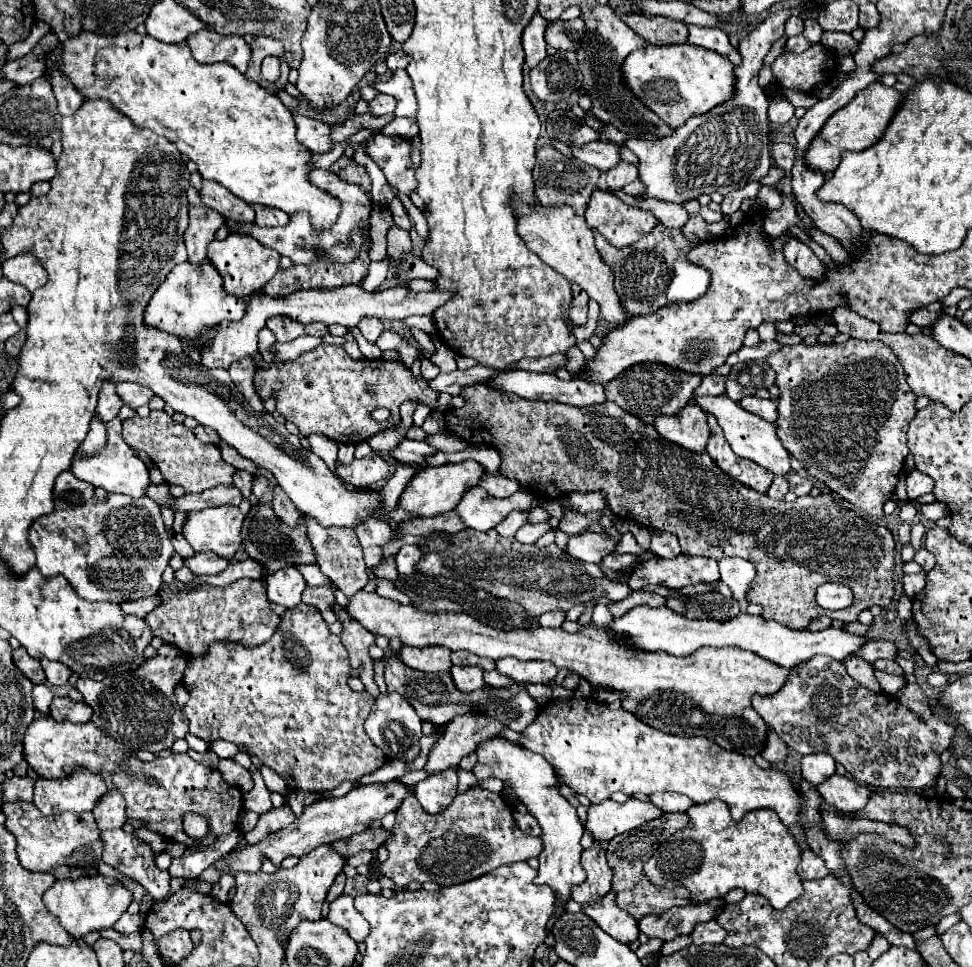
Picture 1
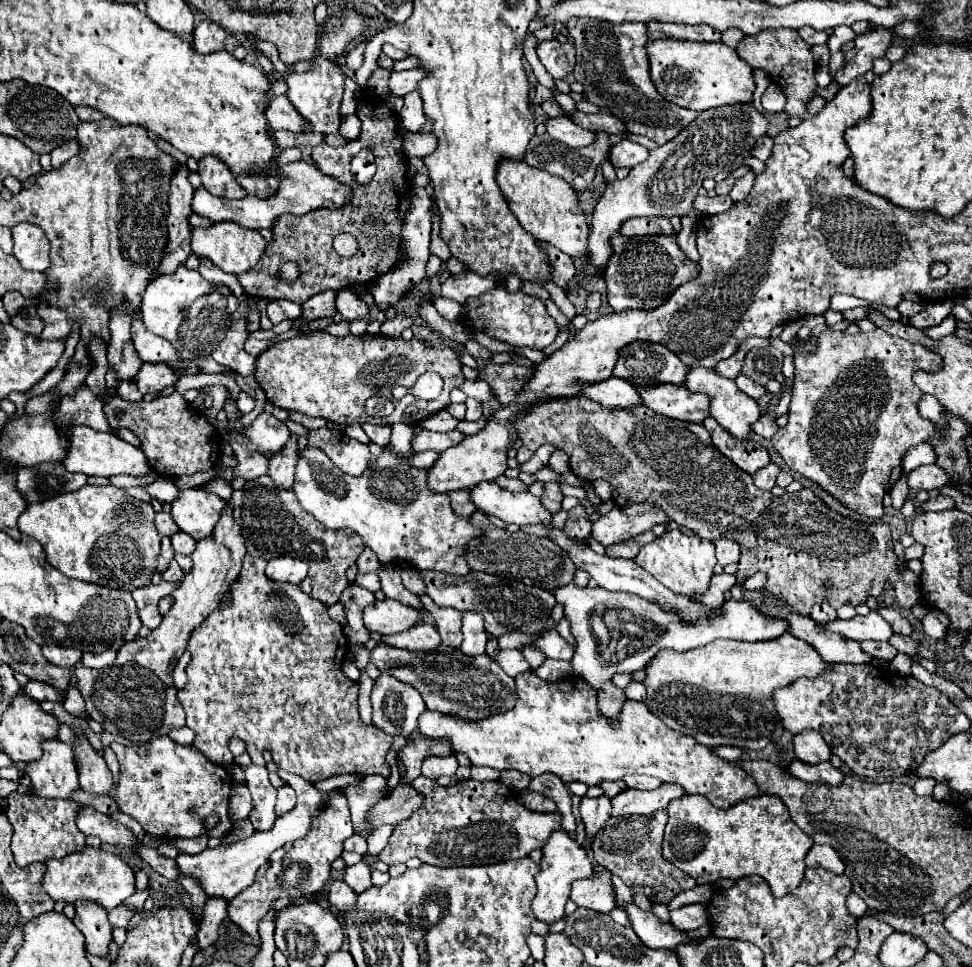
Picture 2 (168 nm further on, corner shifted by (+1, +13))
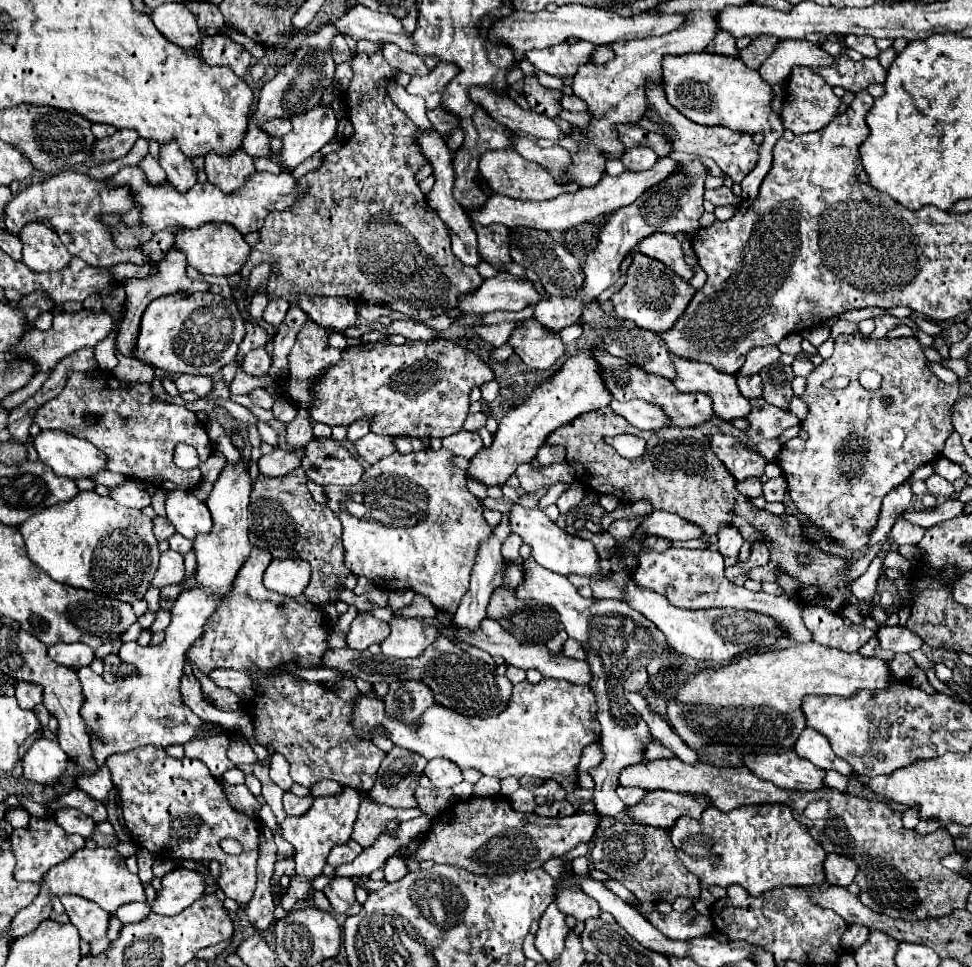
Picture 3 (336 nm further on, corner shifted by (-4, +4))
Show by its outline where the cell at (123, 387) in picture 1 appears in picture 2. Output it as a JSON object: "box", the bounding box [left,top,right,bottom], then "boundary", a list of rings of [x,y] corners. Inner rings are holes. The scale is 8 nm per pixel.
{"box":[135,363,179,395],"boundary":[[[145,363],[135,377],[135,383],[143,395],[161,391],[169,385],[175,385],[177,381],[179,381],[179,373],[163,363]]]}

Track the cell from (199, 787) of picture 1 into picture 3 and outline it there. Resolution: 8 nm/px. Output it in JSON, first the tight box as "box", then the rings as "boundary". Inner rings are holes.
{"box":[108,748,260,904],"boundary":[[[138,748],[122,756],[110,756],[108,768],[112,782],[118,788],[122,812],[132,840],[142,848],[170,860],[220,860],[222,874],[218,880],[220,890],[246,904],[256,888],[256,858],[260,822],[236,812],[224,790],[222,782],[210,774],[206,764],[192,758],[172,758],[164,748]],[[222,838],[236,838],[242,844],[242,854],[230,856],[220,848]]]}

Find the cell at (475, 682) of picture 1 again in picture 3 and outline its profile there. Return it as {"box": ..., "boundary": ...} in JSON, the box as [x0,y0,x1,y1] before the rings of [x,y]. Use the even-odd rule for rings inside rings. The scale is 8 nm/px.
{"box":[454,514,510,632],"boundary":[[[504,514],[502,516],[502,522],[498,528],[494,528],[494,536],[482,544],[482,548],[478,550],[478,558],[476,558],[476,564],[474,564],[474,570],[472,570],[472,582],[470,582],[470,588],[468,592],[464,594],[456,614],[454,614],[454,624],[458,624],[460,628],[468,628],[470,632],[476,632],[480,628],[480,622],[486,618],[486,606],[488,606],[488,600],[490,600],[490,594],[494,588],[502,586],[502,572],[504,572],[504,560],[502,560],[502,554],[500,554],[500,546],[504,542],[504,538],[510,534],[510,528],[508,528],[508,516]]]}

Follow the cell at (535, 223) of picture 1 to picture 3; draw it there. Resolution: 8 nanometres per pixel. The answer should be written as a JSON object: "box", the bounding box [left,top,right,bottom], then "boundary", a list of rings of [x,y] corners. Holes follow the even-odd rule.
{"box":[480,150,580,200],"boundary":[[[490,150],[480,158],[480,174],[484,176],[486,184],[504,196],[516,198],[516,200],[552,200],[558,194],[564,192],[576,192],[580,186],[578,184],[558,184],[544,168],[540,168],[534,162],[524,160],[516,150]]]}

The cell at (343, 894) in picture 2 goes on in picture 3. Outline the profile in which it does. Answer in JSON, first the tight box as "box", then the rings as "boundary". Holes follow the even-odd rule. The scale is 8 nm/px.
{"box":[324,878,356,914],"boundary":[[[332,878],[330,884],[324,888],[324,894],[328,896],[336,914],[344,914],[356,902],[354,882],[350,878]]]}

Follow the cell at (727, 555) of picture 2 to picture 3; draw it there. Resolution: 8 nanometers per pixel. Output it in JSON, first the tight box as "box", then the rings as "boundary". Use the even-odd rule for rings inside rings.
{"box":[718,526,744,558],"boundary":[[[722,526],[720,528],[720,532],[718,532],[718,552],[724,558],[738,556],[742,544],[744,544],[744,540],[742,540],[742,536],[736,528],[732,528],[732,526]]]}

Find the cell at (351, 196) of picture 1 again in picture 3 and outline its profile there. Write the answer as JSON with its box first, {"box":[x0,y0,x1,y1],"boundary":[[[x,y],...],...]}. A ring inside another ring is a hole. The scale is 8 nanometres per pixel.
{"box":[102,166,306,248],"boundary":[[[130,166],[130,168],[122,168],[116,176],[110,178],[110,186],[122,186],[128,184],[134,200],[142,206],[142,220],[146,224],[144,234],[140,238],[134,238],[134,234],[128,228],[120,226],[118,216],[102,216],[102,220],[108,224],[112,236],[114,236],[114,244],[118,248],[126,248],[126,246],[136,246],[142,244],[146,240],[152,238],[152,234],[156,234],[158,230],[166,228],[166,226],[184,226],[184,228],[198,228],[202,224],[208,222],[228,222],[232,226],[236,226],[242,234],[250,234],[250,232],[258,232],[266,220],[266,216],[274,210],[286,210],[290,206],[294,206],[298,202],[298,198],[302,198],[306,194],[306,188],[300,188],[300,182],[290,174],[290,172],[282,172],[282,174],[270,174],[270,172],[256,172],[242,190],[238,190],[236,194],[222,194],[220,188],[212,186],[210,182],[206,184],[196,184],[194,188],[190,188],[190,192],[180,194],[176,192],[170,184],[164,186],[152,186],[146,182],[144,172],[138,166]]]}

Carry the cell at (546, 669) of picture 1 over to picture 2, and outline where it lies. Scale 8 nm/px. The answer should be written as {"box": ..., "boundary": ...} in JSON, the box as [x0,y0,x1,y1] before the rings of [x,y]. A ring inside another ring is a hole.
{"box":[535,629,575,661],"boundary":[[[555,629],[543,631],[541,637],[535,641],[535,647],[541,649],[549,659],[565,659],[571,661],[575,649],[571,643],[567,643]]]}

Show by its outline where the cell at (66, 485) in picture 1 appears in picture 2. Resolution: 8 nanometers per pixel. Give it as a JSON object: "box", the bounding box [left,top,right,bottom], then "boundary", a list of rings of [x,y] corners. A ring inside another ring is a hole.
{"box":[17,461,87,505],"boundary":[[[57,461],[39,463],[33,467],[17,467],[17,491],[21,491],[27,505],[51,499],[57,493],[67,493],[87,485],[85,475],[69,475]]]}

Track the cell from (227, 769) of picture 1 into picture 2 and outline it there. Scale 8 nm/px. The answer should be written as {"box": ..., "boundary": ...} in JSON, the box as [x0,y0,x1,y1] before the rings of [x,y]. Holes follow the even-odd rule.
{"box":[245,767,277,831],"boundary":[[[245,767],[247,773],[247,787],[253,795],[253,809],[249,813],[249,821],[255,831],[269,831],[277,819],[275,815],[275,799],[277,789],[271,785],[265,767]]]}

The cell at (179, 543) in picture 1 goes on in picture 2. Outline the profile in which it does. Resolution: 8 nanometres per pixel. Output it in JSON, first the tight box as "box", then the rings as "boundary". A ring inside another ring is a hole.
{"box":[155,511,179,537],"boundary":[[[163,511],[155,515],[155,527],[157,527],[159,535],[167,535],[167,537],[171,537],[173,533],[179,531],[179,527],[177,527],[175,521],[171,519],[171,515],[169,515],[169,513],[163,513]]]}

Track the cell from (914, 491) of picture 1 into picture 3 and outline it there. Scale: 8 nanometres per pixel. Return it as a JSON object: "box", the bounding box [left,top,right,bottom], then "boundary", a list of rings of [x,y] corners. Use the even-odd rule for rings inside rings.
{"box":[924,474,954,498],"boundary":[[[932,474],[932,476],[926,478],[924,482],[926,482],[928,492],[930,492],[932,496],[936,496],[936,498],[950,498],[950,496],[954,494],[952,482],[948,482],[946,478],[942,478],[942,476],[938,476],[938,474]]]}

